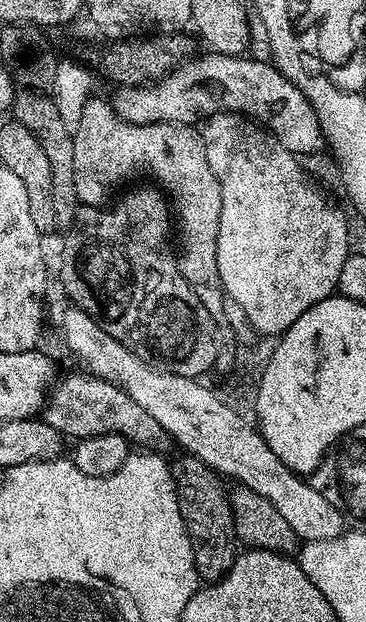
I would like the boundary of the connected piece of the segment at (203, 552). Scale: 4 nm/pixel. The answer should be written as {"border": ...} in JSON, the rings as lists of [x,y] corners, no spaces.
{"border":[[[181,454],[181,459],[172,459],[172,480],[176,486],[178,509],[182,513],[182,521],[186,525],[186,533],[190,537],[190,545],[194,549],[194,565],[205,584],[217,583],[234,565],[238,554],[236,526],[232,516],[232,501],[225,480],[217,475],[210,465]]]}

